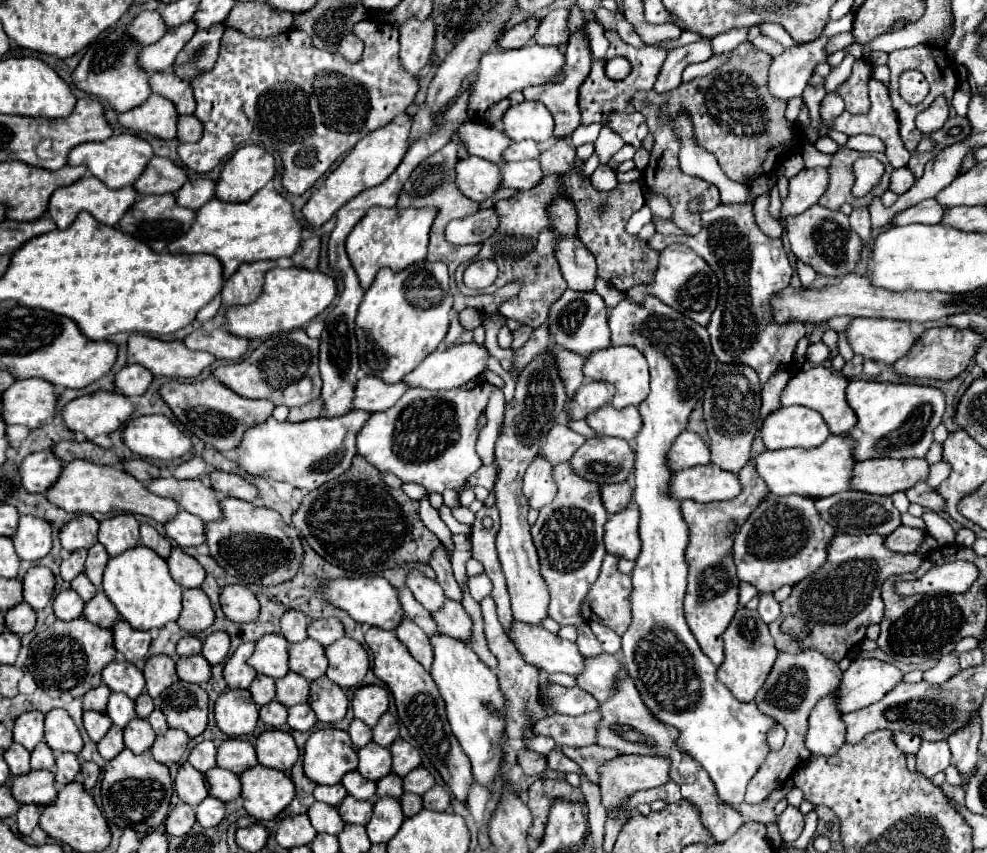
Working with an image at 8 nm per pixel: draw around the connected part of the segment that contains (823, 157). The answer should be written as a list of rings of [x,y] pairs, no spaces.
[[[807,142],[801,150],[801,156],[805,160],[805,168],[815,168],[815,166],[829,166],[831,160],[833,160],[833,154],[825,154],[825,152],[819,152],[817,148],[811,142]]]

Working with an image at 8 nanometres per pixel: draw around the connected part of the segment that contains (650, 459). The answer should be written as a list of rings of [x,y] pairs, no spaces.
[[[647,298],[645,304],[635,304],[631,300],[619,302],[609,312],[609,330],[611,330],[611,346],[633,346],[637,348],[649,362],[651,370],[651,392],[639,404],[639,412],[643,418],[643,428],[635,438],[635,490],[633,500],[641,512],[639,536],[641,536],[641,554],[635,562],[633,570],[633,592],[631,592],[631,612],[633,622],[629,630],[623,634],[621,660],[625,668],[629,668],[629,676],[633,678],[643,702],[647,708],[665,724],[671,724],[679,730],[679,748],[691,754],[711,776],[715,782],[717,794],[729,806],[741,804],[747,782],[761,768],[767,758],[769,744],[767,736],[777,726],[777,720],[763,714],[755,702],[739,702],[727,686],[717,680],[717,668],[713,662],[701,652],[697,640],[693,638],[685,616],[683,616],[683,596],[687,588],[687,560],[685,550],[689,544],[689,526],[681,516],[681,502],[669,494],[671,488],[671,470],[667,468],[667,452],[671,444],[675,444],[679,432],[687,428],[689,414],[695,404],[703,398],[703,392],[709,388],[711,376],[717,370],[717,358],[711,352],[709,336],[703,326],[681,316],[673,308],[665,306],[657,298]]]

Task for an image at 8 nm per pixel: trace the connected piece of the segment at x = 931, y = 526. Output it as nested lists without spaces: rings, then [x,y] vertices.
[[[925,512],[923,514],[923,522],[927,532],[937,540],[939,546],[947,546],[947,544],[955,544],[955,530],[935,512]]]

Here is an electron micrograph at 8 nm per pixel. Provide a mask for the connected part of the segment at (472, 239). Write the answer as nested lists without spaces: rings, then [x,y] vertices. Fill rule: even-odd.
[[[491,206],[471,216],[451,220],[445,238],[451,244],[481,244],[495,234],[495,228],[499,228],[499,214],[495,212],[495,206]]]

